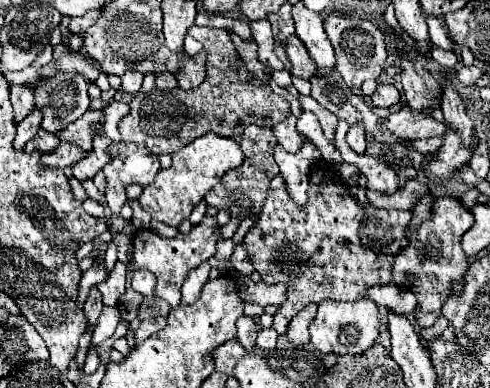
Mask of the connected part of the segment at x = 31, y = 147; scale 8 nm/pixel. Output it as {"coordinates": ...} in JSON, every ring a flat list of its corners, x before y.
{"coordinates":[[39,129,37,137,35,137,33,141,29,141,29,143,27,143,25,151,27,151,27,153,31,153,31,151,51,153,51,151,55,151,55,147,57,147,57,145,59,145,59,141,57,141,57,137,55,137,53,133,47,133,45,129]]}

